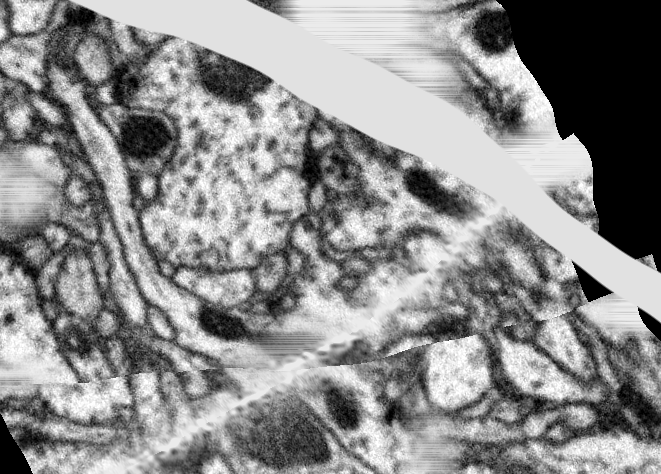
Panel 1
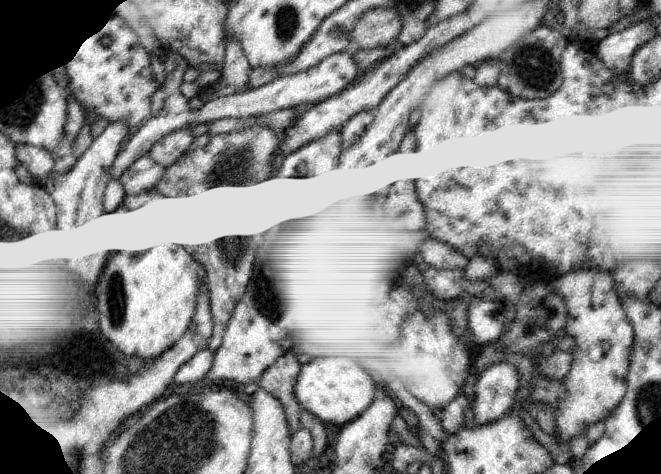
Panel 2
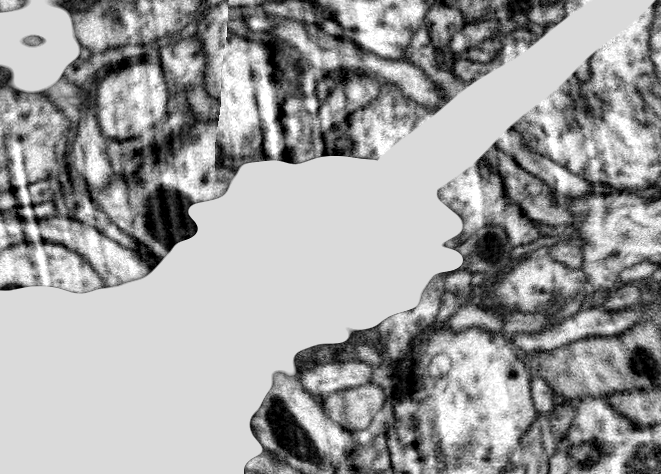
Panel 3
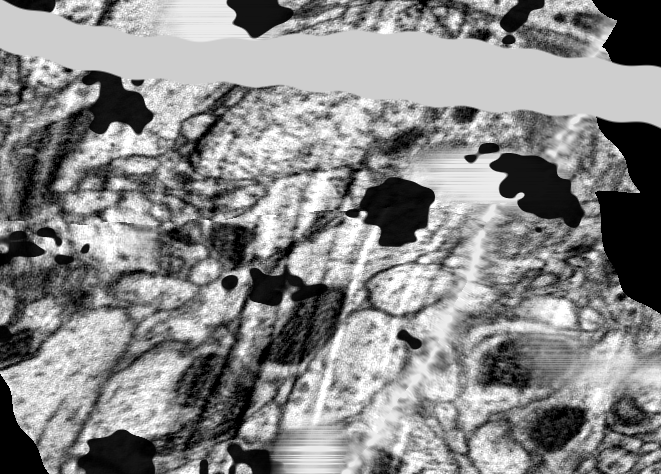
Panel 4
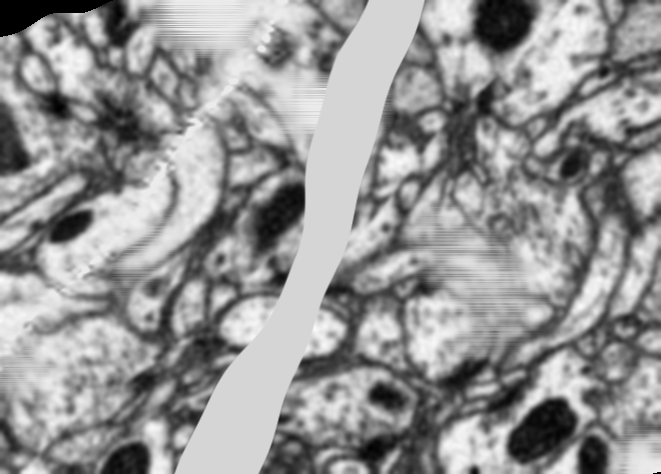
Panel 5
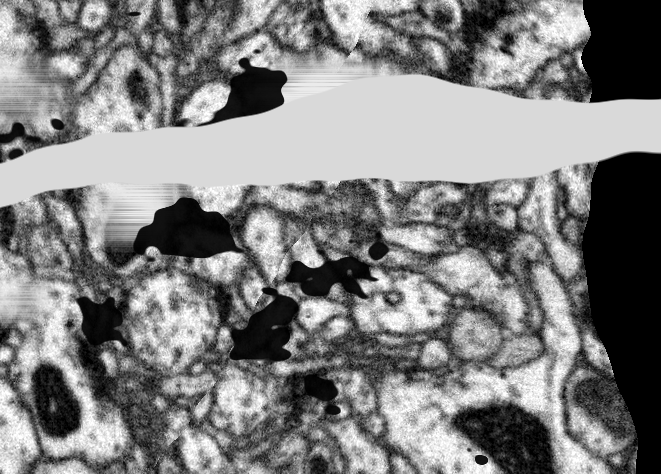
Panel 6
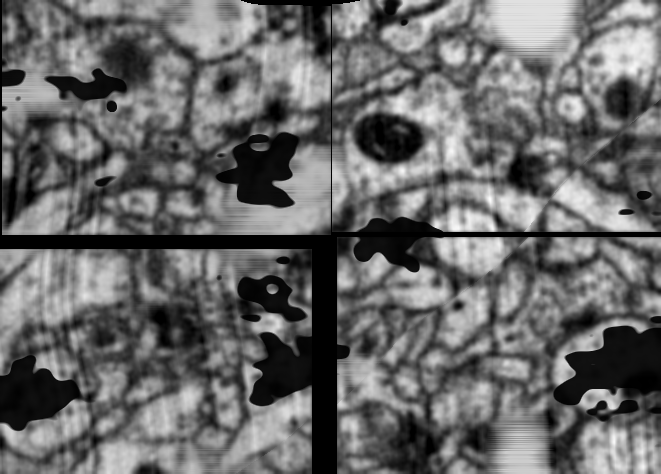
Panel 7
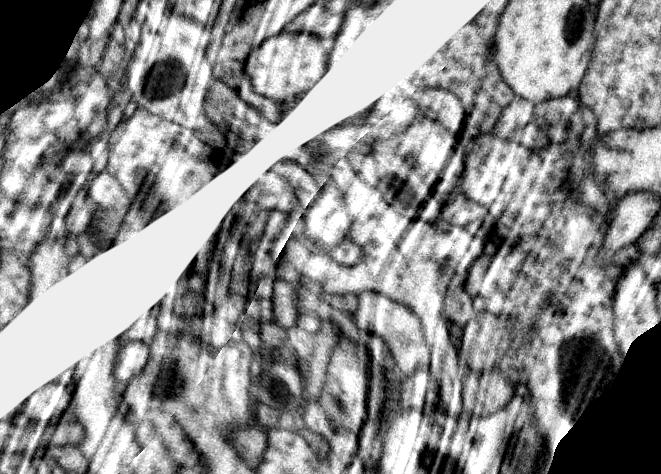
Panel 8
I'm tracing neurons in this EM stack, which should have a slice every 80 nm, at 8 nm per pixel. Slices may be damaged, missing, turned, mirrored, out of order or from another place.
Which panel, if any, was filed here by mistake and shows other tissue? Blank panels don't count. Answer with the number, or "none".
4

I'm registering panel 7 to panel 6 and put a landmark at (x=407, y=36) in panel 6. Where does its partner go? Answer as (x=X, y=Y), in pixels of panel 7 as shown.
(x=520, y=385)

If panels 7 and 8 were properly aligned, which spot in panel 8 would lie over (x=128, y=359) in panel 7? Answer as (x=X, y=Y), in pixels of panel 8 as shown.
(x=310, y=389)

